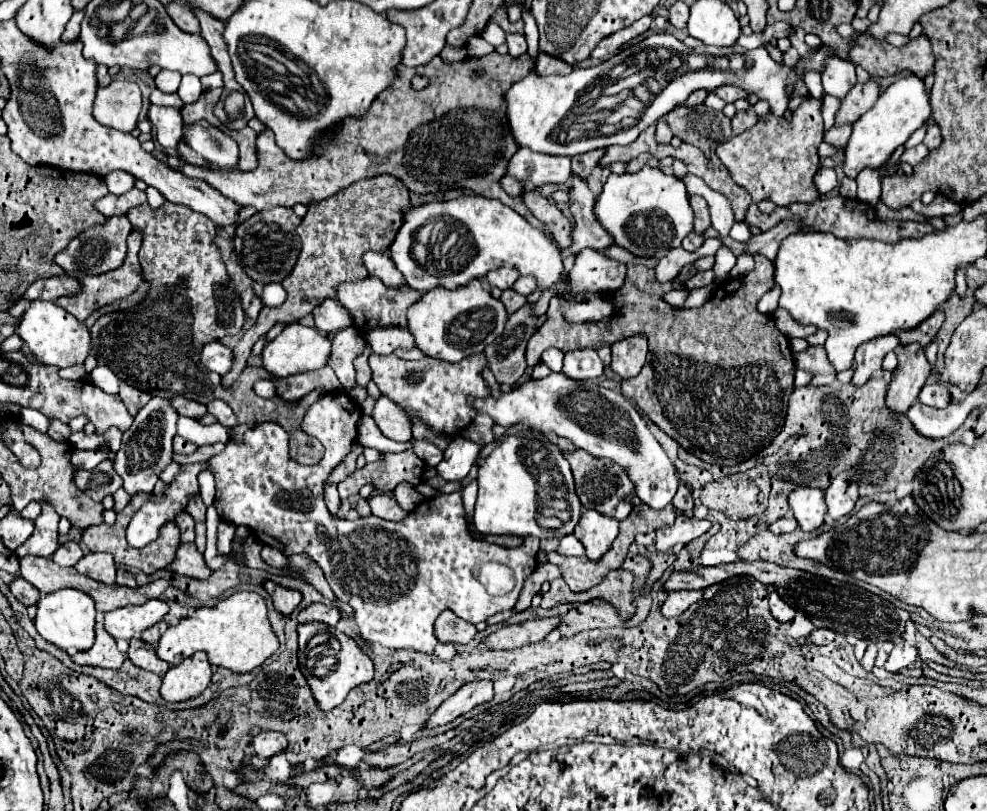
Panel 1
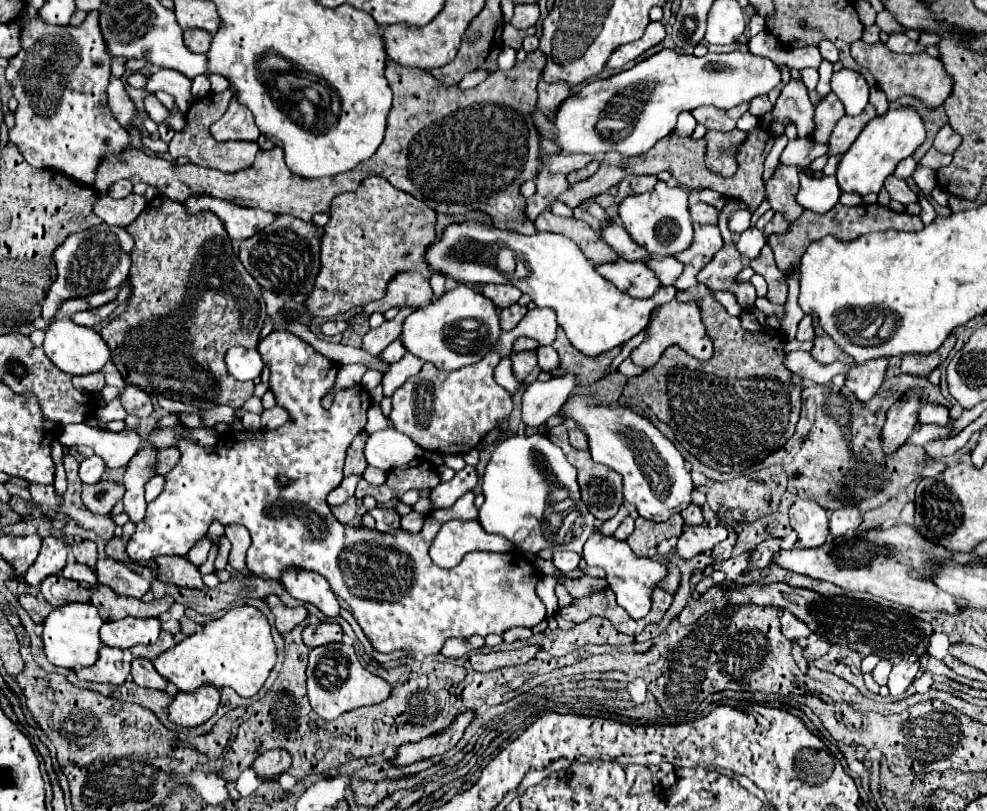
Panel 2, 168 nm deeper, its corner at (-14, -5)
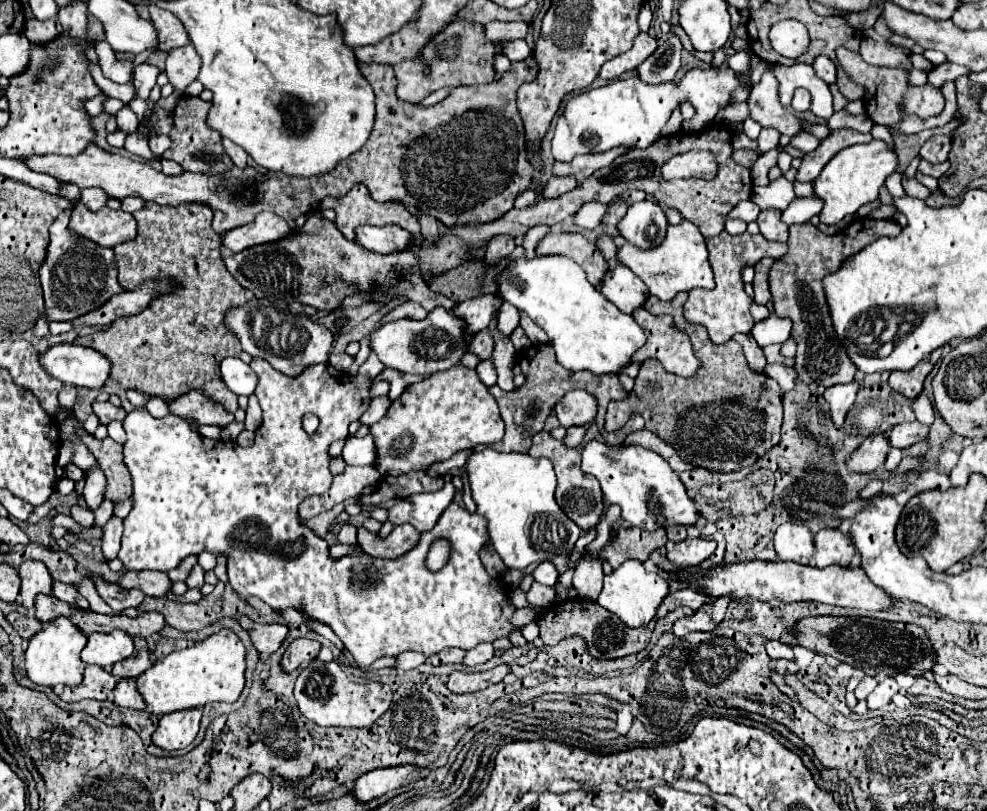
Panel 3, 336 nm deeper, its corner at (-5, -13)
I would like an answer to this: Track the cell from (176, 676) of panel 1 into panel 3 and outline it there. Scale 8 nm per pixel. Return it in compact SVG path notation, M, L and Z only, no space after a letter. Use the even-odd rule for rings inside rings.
M191 708L187 712L173 712L171 716L161 716L159 728L153 734L153 744L167 752L187 748L199 732L199 720L199 708Z

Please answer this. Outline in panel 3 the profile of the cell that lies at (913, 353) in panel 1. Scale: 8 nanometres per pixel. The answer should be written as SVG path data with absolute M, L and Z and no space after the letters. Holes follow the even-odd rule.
M873 434L847 456L847 468L857 474L875 472L879 466L883 466L889 448L891 446L887 444L887 438L883 434Z

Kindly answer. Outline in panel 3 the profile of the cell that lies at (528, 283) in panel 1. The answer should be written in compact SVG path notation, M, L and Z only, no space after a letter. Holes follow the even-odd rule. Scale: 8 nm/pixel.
M504 301L497 317L497 328L505 336L509 336L519 325L519 311L510 303Z

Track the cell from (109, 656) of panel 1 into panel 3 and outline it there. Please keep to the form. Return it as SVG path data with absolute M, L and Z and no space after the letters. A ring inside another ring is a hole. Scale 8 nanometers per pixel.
M87 666L85 674L83 674L83 682L79 686L71 686L71 688L63 688L59 698L63 702L79 702L79 700L107 700L111 690L115 688L117 680L105 672L103 668L95 668L95 666Z

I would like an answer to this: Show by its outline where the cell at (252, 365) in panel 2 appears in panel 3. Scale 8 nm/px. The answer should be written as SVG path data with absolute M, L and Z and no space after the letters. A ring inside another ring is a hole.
M239 358L223 360L221 376L227 388L237 396L251 396L257 388L257 374L251 370L249 364L241 362Z

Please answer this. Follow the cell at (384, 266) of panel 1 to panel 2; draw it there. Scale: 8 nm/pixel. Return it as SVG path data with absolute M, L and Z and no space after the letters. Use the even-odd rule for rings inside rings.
M398 272L388 282L388 292L380 302L370 302L364 306L362 314L386 312L392 306L414 306L420 308L432 300L432 288L424 274L420 272Z

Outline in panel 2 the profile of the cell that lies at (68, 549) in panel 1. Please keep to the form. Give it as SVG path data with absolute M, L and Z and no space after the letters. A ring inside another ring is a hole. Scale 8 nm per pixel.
M72 562L72 564L68 564L68 566L62 570L62 574L64 574L66 578L70 578L70 580L78 580L78 582L86 582L86 584L96 584L96 574L94 574L94 570L92 570L90 566L86 566L86 564Z

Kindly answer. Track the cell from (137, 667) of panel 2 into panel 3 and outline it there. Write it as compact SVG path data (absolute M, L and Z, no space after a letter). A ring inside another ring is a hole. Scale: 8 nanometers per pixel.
M125 678L125 680L117 682L117 686L113 690L113 704L121 706L121 708L131 708L131 710L145 710L147 708L143 704L143 698L139 696L139 692L135 692L133 678Z

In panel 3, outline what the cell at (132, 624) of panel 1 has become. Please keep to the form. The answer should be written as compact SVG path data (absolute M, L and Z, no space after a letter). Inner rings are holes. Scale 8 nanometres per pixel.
M115 630L109 634L91 634L81 652L81 660L95 666L113 666L115 662L129 658L133 652L133 640L125 632Z

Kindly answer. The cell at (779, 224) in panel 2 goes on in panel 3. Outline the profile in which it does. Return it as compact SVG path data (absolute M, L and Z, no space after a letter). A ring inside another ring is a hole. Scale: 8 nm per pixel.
M723 230L721 234L707 238L707 250L709 250L709 262L713 268L713 276L715 276L715 288L713 290L691 290L689 300L683 306L683 316L689 324L705 326L709 340L713 344L723 344L723 342L731 340L737 332L749 334L755 324L755 320L749 312L749 306L753 300L747 296L747 292L743 288L741 270L745 266L755 266L761 258L777 260L777 258L785 256L787 244L769 242L763 236L749 234L749 232L731 236L727 230Z

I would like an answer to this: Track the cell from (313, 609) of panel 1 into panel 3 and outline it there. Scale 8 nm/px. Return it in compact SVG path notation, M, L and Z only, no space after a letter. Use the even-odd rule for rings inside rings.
M297 638L297 640L293 640L289 644L289 648L285 650L283 658L281 658L281 668L285 672L297 670L301 664L307 664L307 662L315 660L319 648L321 648L321 644L317 640L309 640L309 638Z

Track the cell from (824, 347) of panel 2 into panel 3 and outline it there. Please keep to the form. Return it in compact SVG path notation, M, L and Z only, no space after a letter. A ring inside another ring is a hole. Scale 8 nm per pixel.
M861 218L855 220L847 230L827 236L819 232L811 224L795 224L789 226L789 240L787 240L787 254L775 262L775 266L769 272L769 286L773 294L773 310L777 316L785 318L789 316L793 320L791 338L797 342L797 356L795 356L795 370L801 382L811 384L817 382L825 388L835 384L849 384L855 380L855 364L847 356L843 344L839 342L827 300L823 294L823 278L827 274L833 274L841 268L843 260L853 256L855 252L863 250L867 244L875 242L883 236L897 236L901 232L901 226L893 220L873 220L873 218Z

